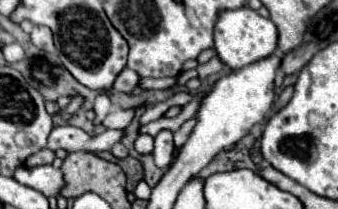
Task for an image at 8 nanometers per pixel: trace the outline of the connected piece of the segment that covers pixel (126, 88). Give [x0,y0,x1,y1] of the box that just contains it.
[113,68,141,94]

